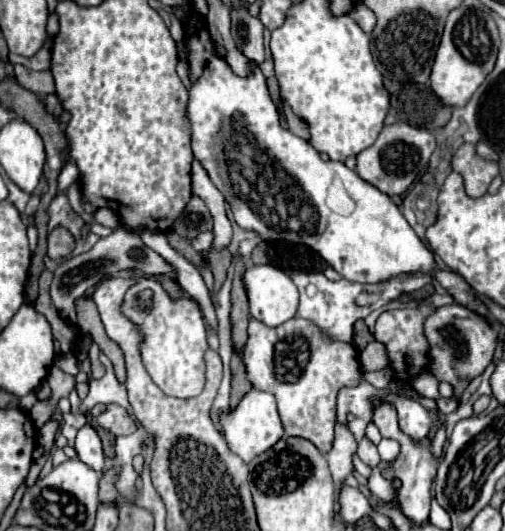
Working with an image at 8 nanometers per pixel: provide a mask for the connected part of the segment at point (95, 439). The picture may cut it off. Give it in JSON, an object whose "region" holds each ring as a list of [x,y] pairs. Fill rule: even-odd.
{"region":[[[85,424],[79,430],[77,440],[75,440],[75,450],[77,450],[77,458],[81,462],[85,462],[93,470],[101,472],[103,462],[105,462],[105,454],[103,454],[103,448],[101,448],[101,438],[91,424]]]}

